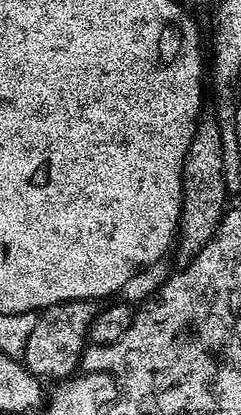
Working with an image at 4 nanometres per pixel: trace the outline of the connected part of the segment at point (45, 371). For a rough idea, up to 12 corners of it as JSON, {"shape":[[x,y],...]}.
{"shape":[[90,300],[45,309],[23,345],[40,380],[73,375],[99,309]]}

